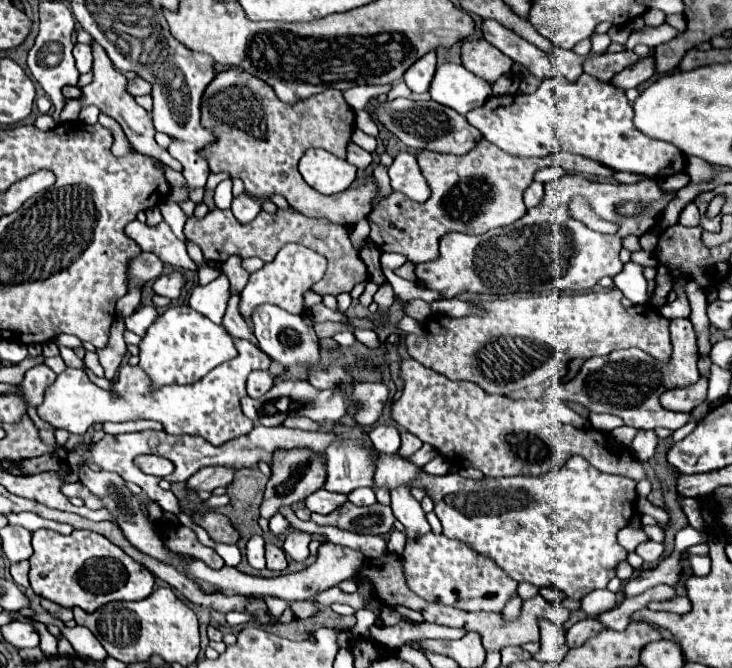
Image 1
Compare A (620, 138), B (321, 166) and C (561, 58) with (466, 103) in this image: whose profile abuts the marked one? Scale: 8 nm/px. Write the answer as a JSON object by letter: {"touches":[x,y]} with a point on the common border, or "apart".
{"A":{"touches":[479,105]},"B":"apart","C":"apart"}

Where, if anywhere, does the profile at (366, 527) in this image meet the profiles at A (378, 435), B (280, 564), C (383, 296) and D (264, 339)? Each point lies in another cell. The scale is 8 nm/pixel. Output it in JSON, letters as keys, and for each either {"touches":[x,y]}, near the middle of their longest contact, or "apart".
{"A":"apart","B":"apart","C":"apart","D":"apart"}

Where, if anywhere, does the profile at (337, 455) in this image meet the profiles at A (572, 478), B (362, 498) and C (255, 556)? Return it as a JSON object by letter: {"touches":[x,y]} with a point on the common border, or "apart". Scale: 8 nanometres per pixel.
{"A":{"touches":[373,467]},"B":{"touches":[359,487]},"C":"apart"}

